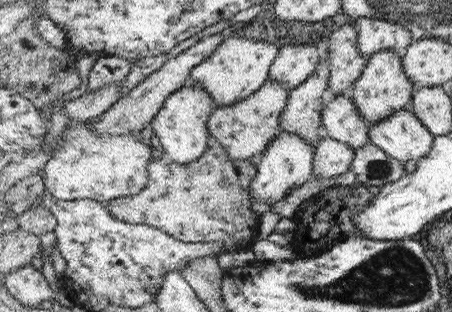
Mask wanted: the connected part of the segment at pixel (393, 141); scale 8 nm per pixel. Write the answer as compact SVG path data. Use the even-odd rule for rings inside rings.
M409 108L397 110L369 127L370 143L402 162L426 157L433 148L434 137L433 131Z

